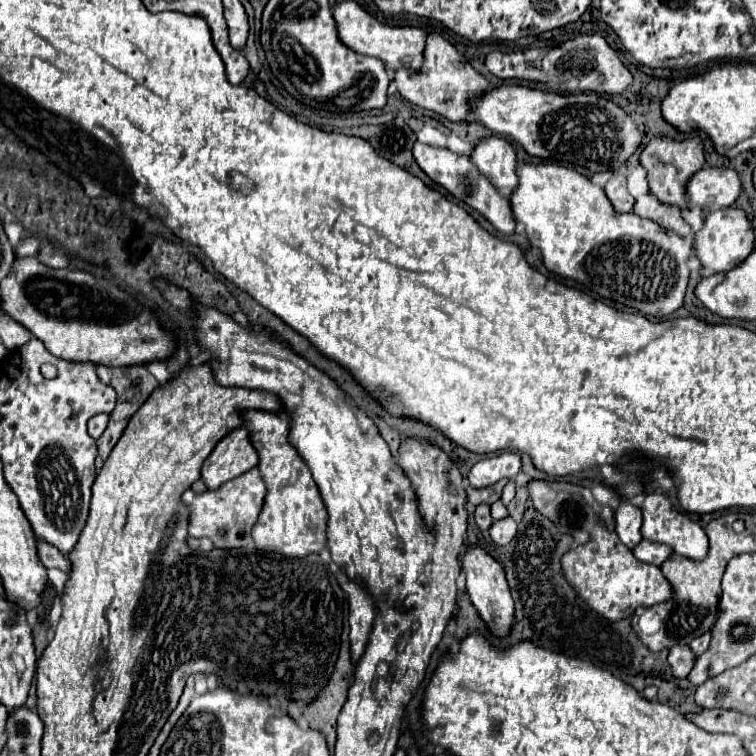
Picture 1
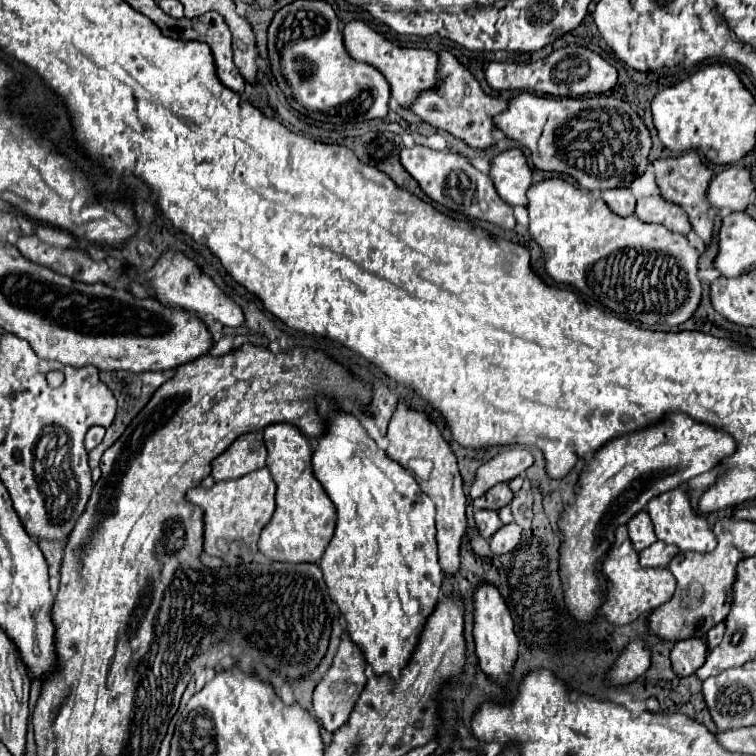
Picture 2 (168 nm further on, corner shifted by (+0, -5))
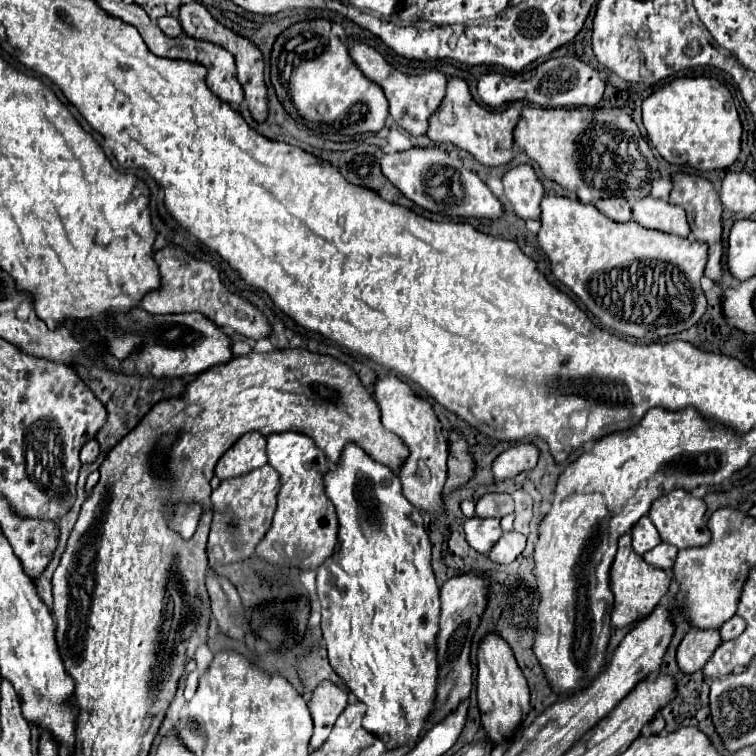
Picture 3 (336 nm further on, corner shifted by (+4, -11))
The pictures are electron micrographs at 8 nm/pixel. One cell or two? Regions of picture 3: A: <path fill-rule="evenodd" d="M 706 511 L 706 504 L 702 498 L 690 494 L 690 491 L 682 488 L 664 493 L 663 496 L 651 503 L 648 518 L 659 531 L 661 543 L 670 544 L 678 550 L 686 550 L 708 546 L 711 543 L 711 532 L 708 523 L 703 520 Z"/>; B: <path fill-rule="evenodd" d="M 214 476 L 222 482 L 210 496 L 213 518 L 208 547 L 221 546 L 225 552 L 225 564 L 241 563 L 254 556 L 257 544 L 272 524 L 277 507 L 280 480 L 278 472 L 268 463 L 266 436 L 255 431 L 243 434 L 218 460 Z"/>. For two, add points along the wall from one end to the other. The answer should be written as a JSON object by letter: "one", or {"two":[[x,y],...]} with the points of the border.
{"A":"one","B":{"two":[[268,463],[238,476],[221,480]]}}

